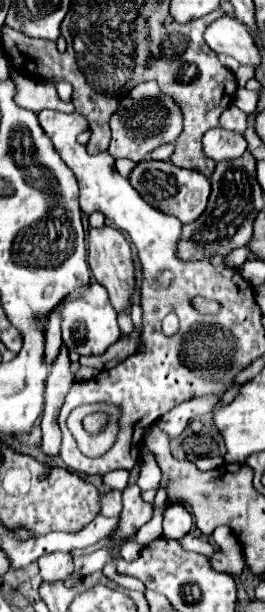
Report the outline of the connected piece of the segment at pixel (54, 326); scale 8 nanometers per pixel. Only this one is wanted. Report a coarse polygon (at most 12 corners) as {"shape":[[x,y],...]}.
{"shape":[[52,312],[46,328],[46,362],[58,354],[60,312]]}

